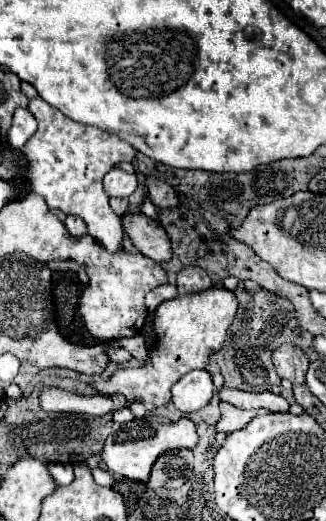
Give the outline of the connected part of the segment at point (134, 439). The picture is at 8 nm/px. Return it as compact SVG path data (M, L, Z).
M186 416L180 418L176 424L162 424L152 418L142 418L142 420L132 420L126 424L116 424L114 432L106 438L100 458L102 458L102 466L110 474L138 480L138 482L148 482L150 468L162 452L172 450L172 448L194 448L196 442L198 442L196 426Z

